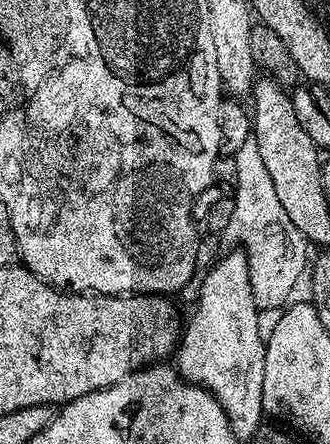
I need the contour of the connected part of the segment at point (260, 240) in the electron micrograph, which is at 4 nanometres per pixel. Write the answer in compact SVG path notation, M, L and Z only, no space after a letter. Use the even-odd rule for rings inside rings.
M254 138L244 142L233 157L237 172L236 192L232 194L233 214L220 236L227 247L241 248L248 258L249 282L259 311L279 311L293 299L294 288L305 275L310 256L308 241L281 205Z

